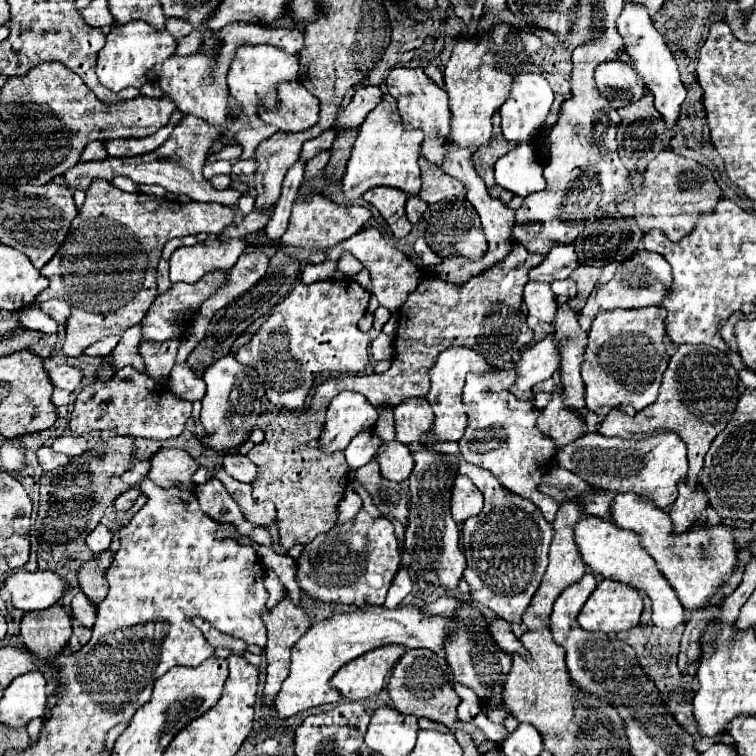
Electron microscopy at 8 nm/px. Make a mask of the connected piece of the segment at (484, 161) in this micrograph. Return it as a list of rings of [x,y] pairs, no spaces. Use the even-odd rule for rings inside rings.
[[[492,140],[488,146],[478,148],[478,150],[474,152],[474,156],[472,156],[474,166],[476,166],[478,174],[484,178],[484,182],[486,182],[490,194],[500,194],[498,198],[508,198],[510,194],[508,194],[506,190],[500,190],[500,188],[496,186],[496,182],[494,182],[494,162],[496,162],[502,154],[506,154],[508,150],[512,150],[512,148],[514,148],[514,142]]]

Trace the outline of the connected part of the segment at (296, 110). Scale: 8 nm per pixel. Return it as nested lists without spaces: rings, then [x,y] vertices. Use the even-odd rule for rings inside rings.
[[[298,80],[284,82],[284,84],[280,82],[278,84],[278,106],[274,110],[266,110],[262,106],[258,114],[266,124],[274,124],[282,132],[304,132],[318,122],[318,98],[314,98]]]

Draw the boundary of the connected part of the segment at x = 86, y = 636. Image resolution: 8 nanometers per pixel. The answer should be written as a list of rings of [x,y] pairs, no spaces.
[[[72,620],[72,624],[74,624],[74,634],[72,634],[72,638],[70,638],[70,648],[72,648],[72,652],[78,652],[86,642],[90,642],[92,632],[86,630],[86,626],[78,624],[76,620]]]

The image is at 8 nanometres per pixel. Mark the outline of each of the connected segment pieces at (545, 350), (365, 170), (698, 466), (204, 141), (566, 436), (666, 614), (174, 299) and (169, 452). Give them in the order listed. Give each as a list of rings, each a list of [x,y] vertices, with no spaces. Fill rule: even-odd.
[[[548,334],[536,346],[520,354],[520,360],[514,366],[516,384],[510,388],[510,392],[516,398],[532,400],[532,386],[536,382],[548,380],[558,370],[558,362],[558,340],[554,338],[554,334]]]
[[[390,94],[368,114],[360,126],[358,138],[354,142],[352,158],[344,174],[344,194],[348,200],[360,198],[366,190],[376,186],[392,186],[410,196],[420,192],[420,168],[418,168],[418,150],[422,144],[422,130],[404,130],[402,120],[396,108],[396,102]]]
[[[682,344],[670,358],[670,364],[662,376],[658,400],[632,418],[622,414],[622,410],[610,410],[598,432],[602,436],[630,440],[642,440],[646,436],[662,432],[678,434],[688,448],[690,470],[686,482],[690,482],[692,488],[698,488],[698,474],[702,470],[706,450],[718,432],[726,428],[726,422],[730,422],[734,414],[734,406],[738,402],[738,382],[740,380],[736,376],[736,370],[724,352],[712,346]]]
[[[184,116],[184,120],[174,128],[170,138],[158,150],[154,150],[150,154],[130,156],[130,158],[106,158],[100,162],[78,162],[78,166],[72,166],[64,174],[64,182],[66,182],[66,186],[76,188],[76,190],[88,190],[88,186],[96,178],[110,182],[116,176],[128,176],[136,184],[158,184],[158,186],[166,188],[168,192],[186,194],[196,202],[216,202],[216,204],[224,204],[224,206],[236,206],[236,202],[242,196],[238,190],[233,188],[222,191],[214,190],[210,186],[210,182],[202,178],[204,160],[208,156],[208,150],[214,144],[214,140],[218,138],[218,134],[220,134],[220,128],[206,126],[206,122],[196,116]]]
[[[552,394],[552,400],[538,416],[538,430],[554,440],[556,450],[562,450],[580,434],[588,434],[588,424],[564,406],[562,394]]]
[[[584,516],[576,526],[574,526],[574,538],[578,544],[578,552],[588,566],[588,570],[596,576],[604,576],[608,580],[632,584],[636,590],[642,590],[650,596],[652,600],[652,624],[664,630],[676,630],[678,626],[684,624],[682,620],[682,608],[680,602],[672,590],[672,586],[666,582],[662,572],[658,570],[654,558],[646,554],[646,550],[640,546],[640,538],[634,532],[618,530],[610,520],[598,518],[598,516]]]
[[[212,272],[212,274],[206,274],[200,282],[196,282],[196,284],[174,284],[168,292],[164,292],[164,294],[160,294],[154,302],[152,302],[152,306],[150,306],[150,310],[146,312],[146,316],[144,316],[144,320],[142,320],[142,338],[146,338],[146,340],[152,340],[152,342],[164,342],[164,340],[168,340],[168,338],[172,338],[174,334],[176,334],[176,330],[178,330],[178,326],[180,328],[186,328],[188,324],[190,324],[190,320],[192,320],[192,316],[196,314],[196,310],[202,306],[202,302],[210,296],[210,294],[214,294],[220,286],[224,286],[226,284],[226,272]]]
[[[158,448],[150,456],[150,480],[162,488],[172,488],[178,482],[190,482],[198,470],[196,460],[178,448]]]

